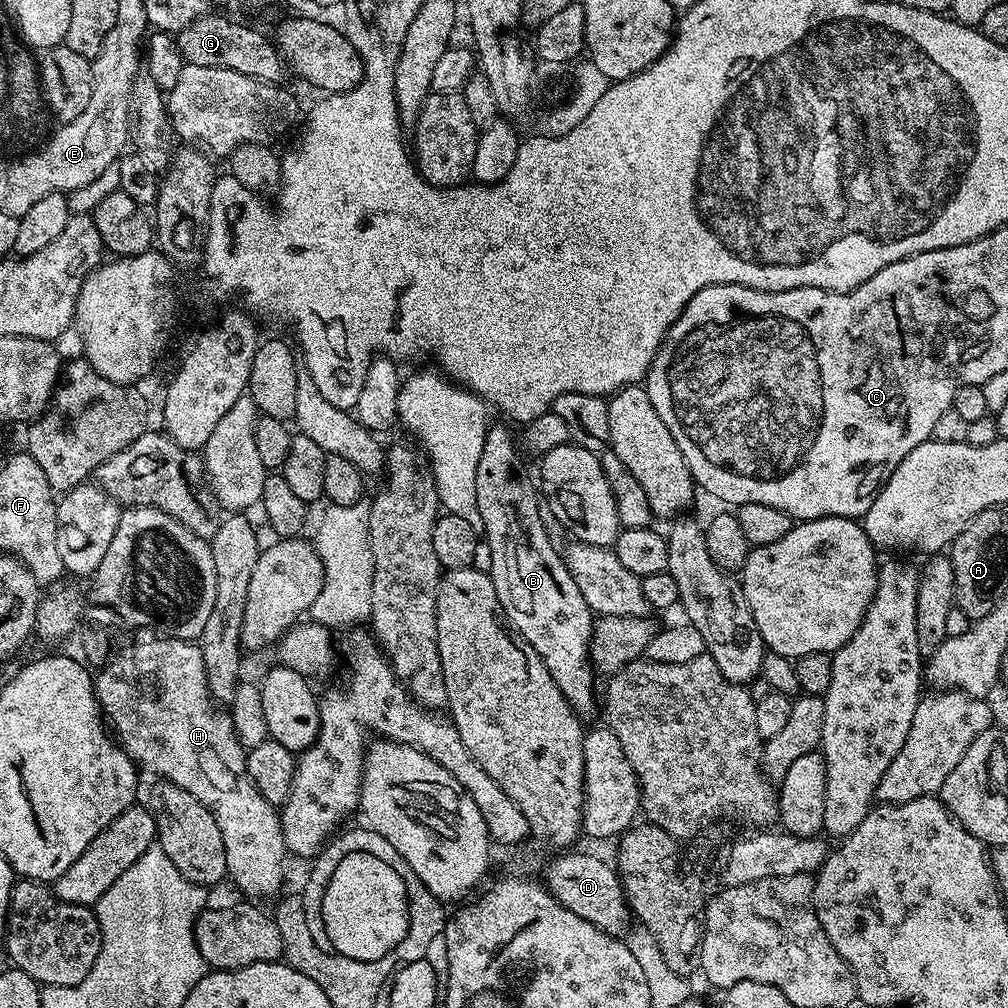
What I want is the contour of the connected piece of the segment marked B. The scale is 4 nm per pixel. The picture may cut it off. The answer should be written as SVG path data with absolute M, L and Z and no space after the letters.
M491 425L483 440L482 455L475 474L475 494L478 498L478 514L482 514L483 539L488 539L488 564L498 590L498 602L507 614L514 629L526 638L543 659L555 684L567 702L578 714L585 714L594 706L594 678L596 674L589 657L594 613L586 604L582 592L572 578L561 553L552 547L542 524L540 498L535 481L530 476L515 448L508 429Z

